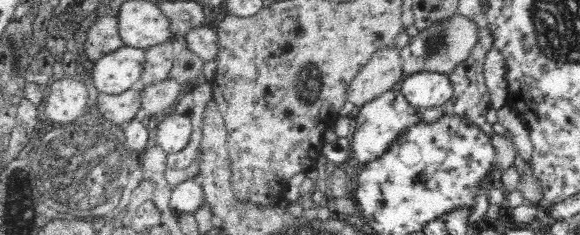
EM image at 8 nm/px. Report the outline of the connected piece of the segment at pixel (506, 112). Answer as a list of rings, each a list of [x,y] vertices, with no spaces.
[[[509,105],[500,107],[496,115],[498,123],[510,133],[510,138],[518,151],[519,157],[529,163],[534,147],[532,146],[530,133],[525,122]]]

